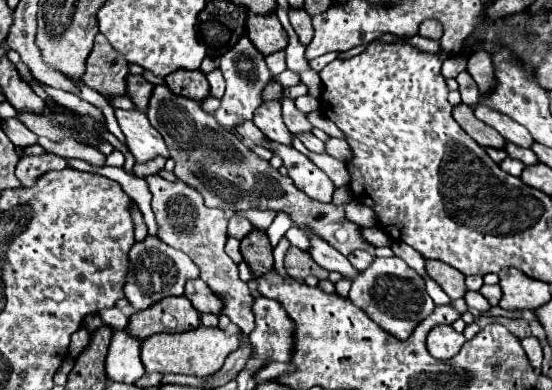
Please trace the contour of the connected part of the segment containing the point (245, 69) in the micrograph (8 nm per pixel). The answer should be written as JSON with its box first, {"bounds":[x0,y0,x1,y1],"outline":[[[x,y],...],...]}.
{"bounds":[213,38,271,128],"outline":[[[241,38],[231,50],[227,50],[219,58],[219,68],[223,70],[227,90],[225,90],[225,96],[221,98],[221,106],[213,112],[213,116],[223,128],[233,128],[241,120],[253,118],[255,108],[261,104],[261,90],[271,80],[271,72],[267,70],[265,56],[251,44],[249,38]]]}

